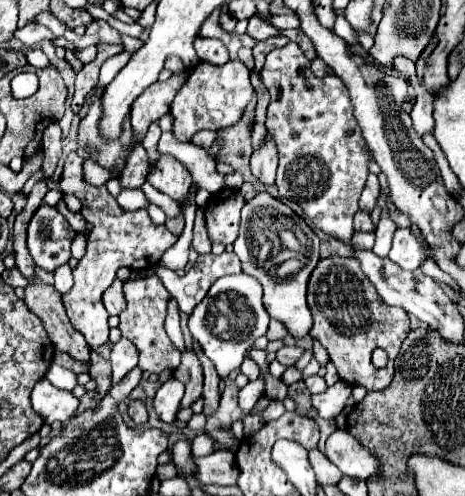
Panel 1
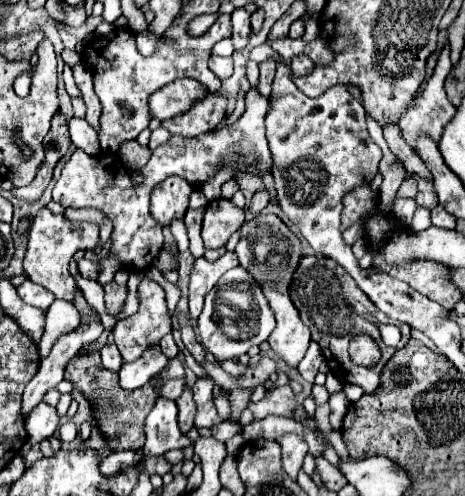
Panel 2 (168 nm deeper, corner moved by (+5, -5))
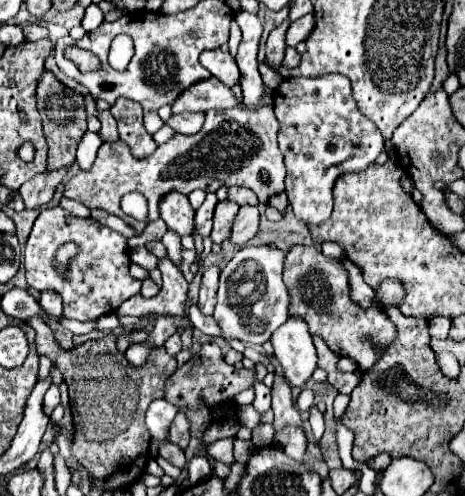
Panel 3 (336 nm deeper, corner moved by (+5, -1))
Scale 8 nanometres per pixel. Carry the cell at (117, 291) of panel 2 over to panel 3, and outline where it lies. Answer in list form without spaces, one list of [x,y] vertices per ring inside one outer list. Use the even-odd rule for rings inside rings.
[[[60,206],[46,208],[40,212],[28,236],[24,252],[28,286],[34,290],[58,292],[64,300],[64,316],[80,322],[90,322],[98,316],[114,314],[122,302],[140,292],[140,280],[134,280],[130,276],[128,266],[130,256],[124,236],[94,218],[72,216]],[[68,242],[76,244],[80,248],[80,254],[76,254],[76,260],[72,260],[72,264],[68,264],[68,276],[60,276],[60,272],[52,268],[52,260],[56,258],[56,248]]]

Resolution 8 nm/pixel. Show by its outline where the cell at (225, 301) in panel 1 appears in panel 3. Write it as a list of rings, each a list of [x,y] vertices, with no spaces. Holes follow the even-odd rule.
[[[248,246],[236,252],[236,256],[224,266],[220,274],[218,302],[214,306],[214,320],[220,326],[224,340],[240,340],[244,344],[264,344],[272,332],[288,318],[290,296],[282,282],[284,252],[266,246]]]

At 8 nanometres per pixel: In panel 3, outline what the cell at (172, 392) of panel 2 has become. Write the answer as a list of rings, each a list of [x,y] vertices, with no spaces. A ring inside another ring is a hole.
[[[206,342],[198,354],[194,354],[184,366],[180,366],[164,386],[164,400],[178,408],[196,408],[196,406],[212,406],[222,400],[234,398],[242,390],[254,386],[256,370],[254,368],[234,368],[224,362],[220,348],[214,342]]]

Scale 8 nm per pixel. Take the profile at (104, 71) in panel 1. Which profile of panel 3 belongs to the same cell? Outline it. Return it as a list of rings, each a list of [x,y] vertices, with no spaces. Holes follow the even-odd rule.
[[[86,132],[78,144],[78,154],[76,154],[76,160],[80,164],[80,168],[88,170],[96,158],[96,152],[102,144],[102,138],[96,134],[96,132]]]

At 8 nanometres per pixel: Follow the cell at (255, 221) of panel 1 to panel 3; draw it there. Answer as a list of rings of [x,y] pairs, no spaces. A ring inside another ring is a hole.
[[[290,316],[284,326],[272,334],[270,342],[288,384],[302,388],[318,366],[308,324],[304,324],[300,316]]]

